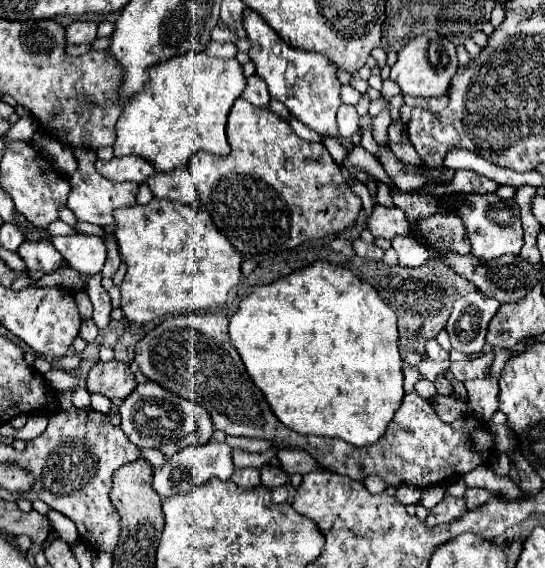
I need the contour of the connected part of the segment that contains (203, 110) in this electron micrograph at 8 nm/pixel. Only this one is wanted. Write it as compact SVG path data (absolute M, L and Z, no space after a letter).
M188 52L184 56L170 58L166 62L154 64L146 70L148 82L142 92L132 94L128 102L124 104L124 110L116 122L116 144L114 144L114 156L142 156L148 162L154 164L156 172L168 172L176 166L182 166L188 162L190 154L196 150L208 150L216 156L228 154L230 146L226 140L226 116L232 108L232 104L242 96L242 90L246 88L246 78L242 74L242 64L236 58L214 58L206 52Z

